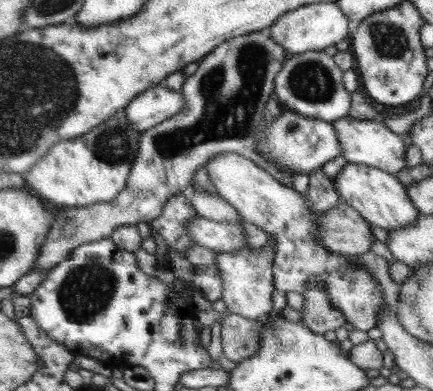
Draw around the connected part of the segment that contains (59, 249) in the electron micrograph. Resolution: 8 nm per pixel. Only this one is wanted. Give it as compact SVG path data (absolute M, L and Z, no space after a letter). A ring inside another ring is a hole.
M268 28L237 36L213 49L183 85L183 109L140 135L127 187L113 201L61 208L41 244L34 269L49 271L65 261L72 249L108 238L120 225L152 221L161 215L168 199L191 190L195 171L215 154L237 152L293 189L295 177L283 175L256 152L256 133L262 126L269 96L274 93L275 77L291 56L283 49L271 39Z

